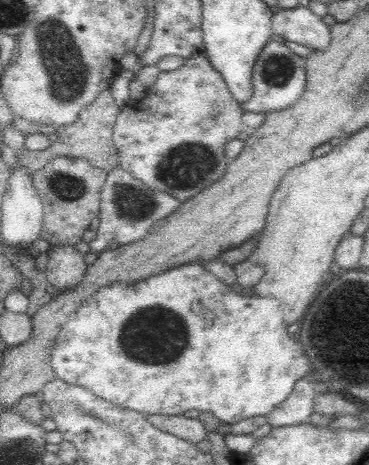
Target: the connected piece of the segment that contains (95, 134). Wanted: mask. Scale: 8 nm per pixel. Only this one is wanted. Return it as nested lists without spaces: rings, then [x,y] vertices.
[[[102,91],[92,103],[88,103],[76,117],[74,123],[70,125],[60,125],[56,127],[56,133],[52,135],[54,143],[48,145],[44,151],[36,153],[30,149],[20,149],[18,151],[18,161],[34,175],[36,171],[40,171],[42,167],[46,167],[54,157],[78,157],[78,159],[86,159],[90,161],[92,167],[102,169],[106,173],[110,173],[112,169],[120,167],[120,159],[118,159],[118,149],[114,145],[114,125],[118,121],[120,115],[120,107],[116,105],[114,97],[110,91]]]

